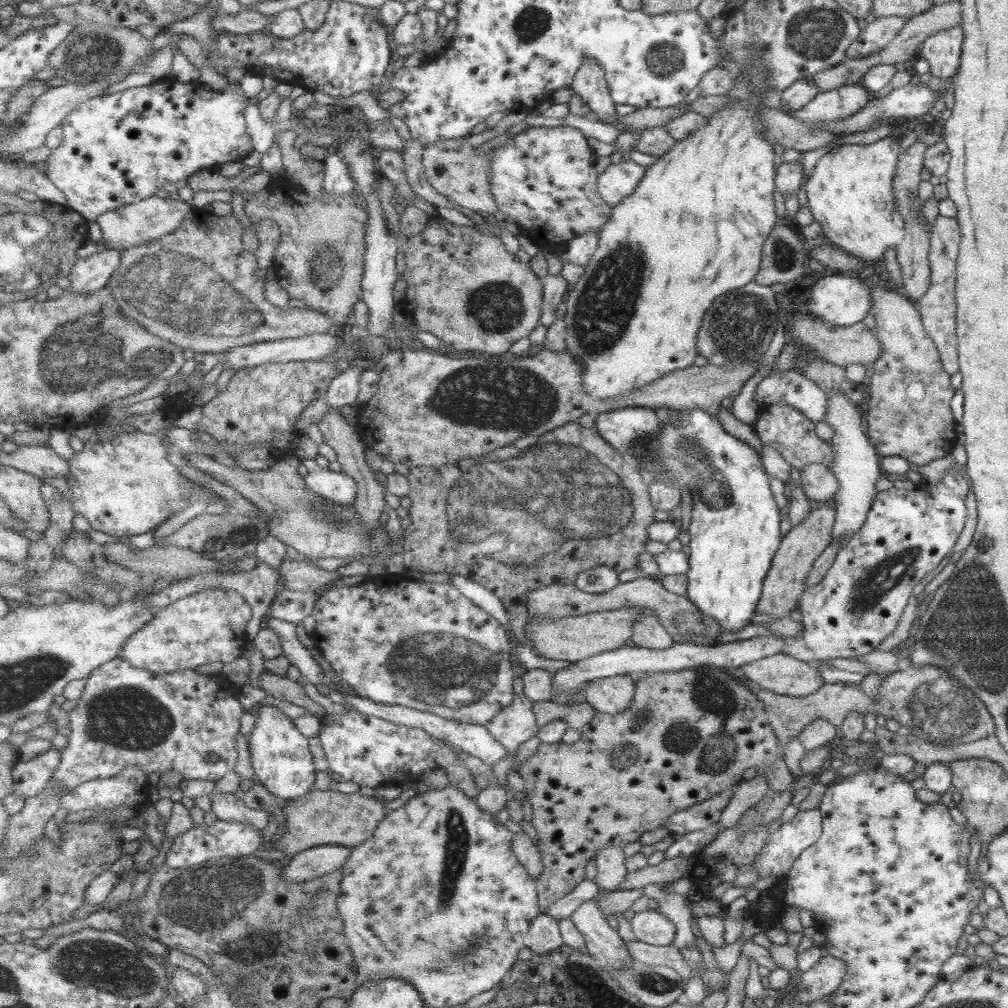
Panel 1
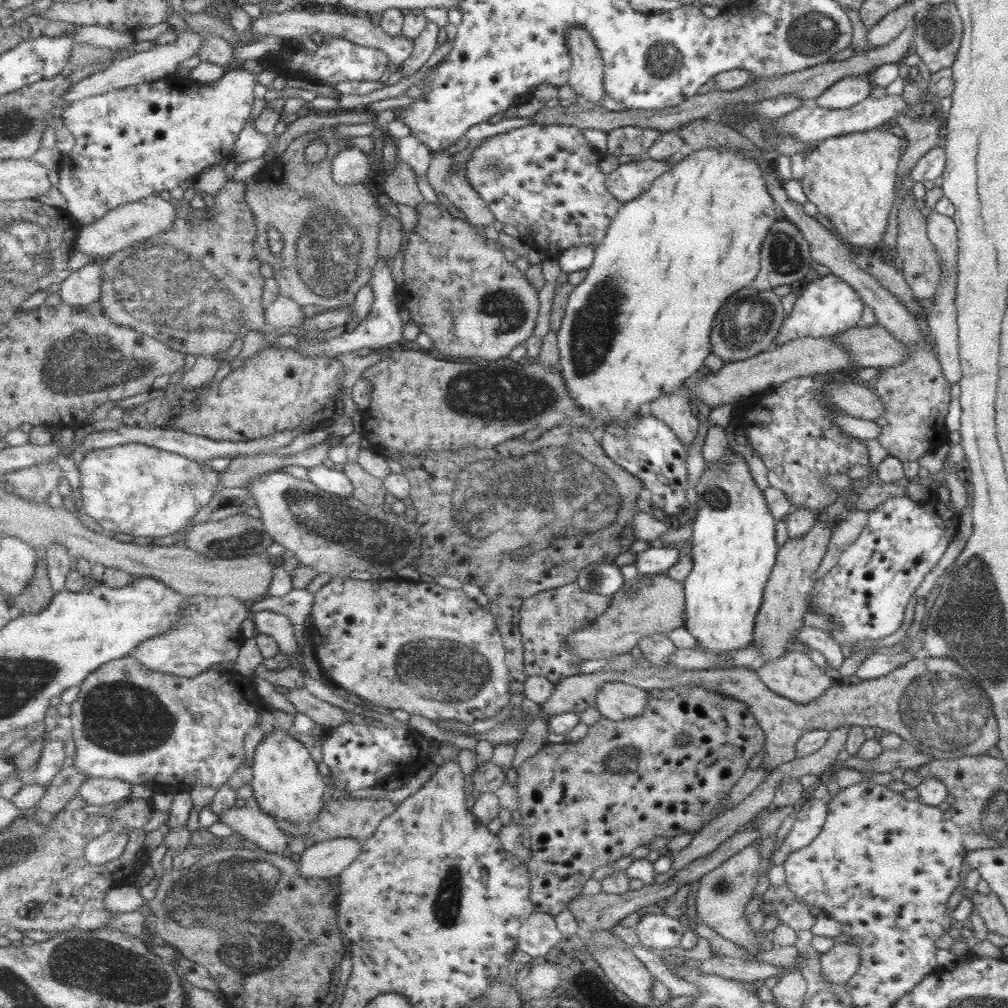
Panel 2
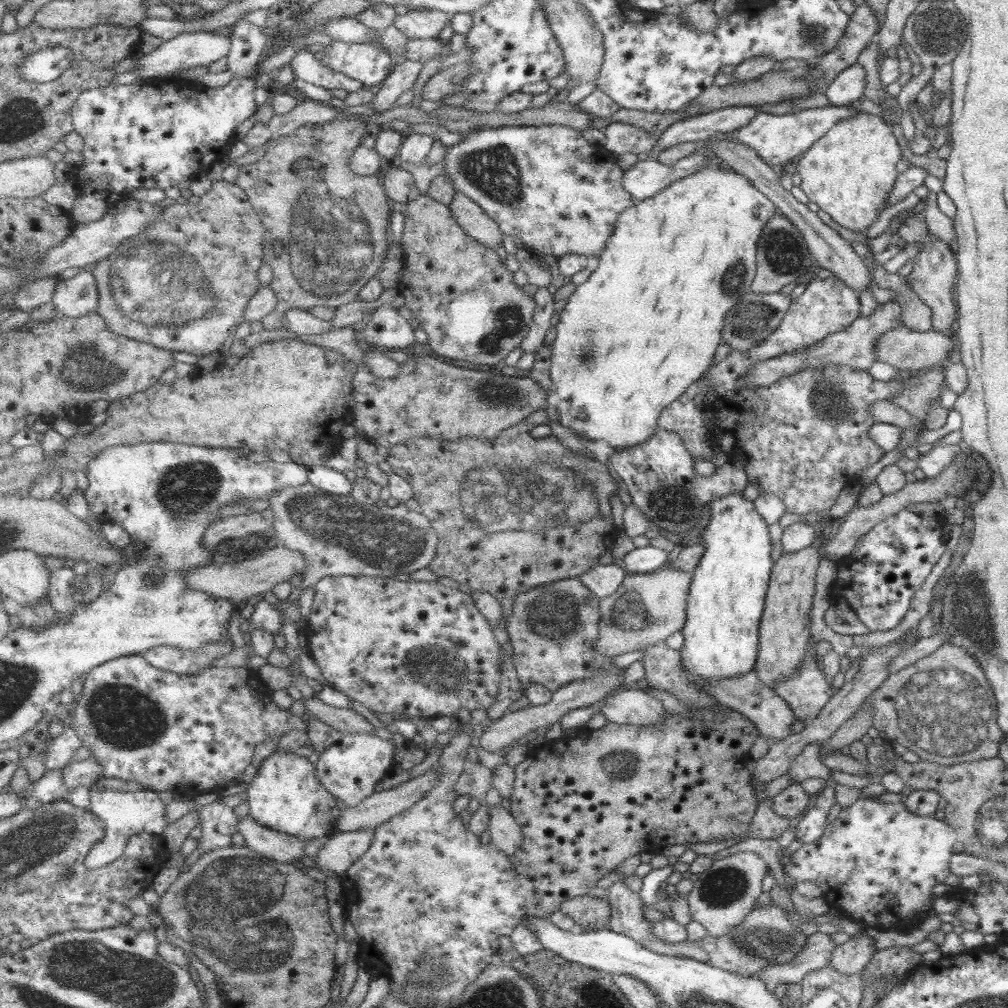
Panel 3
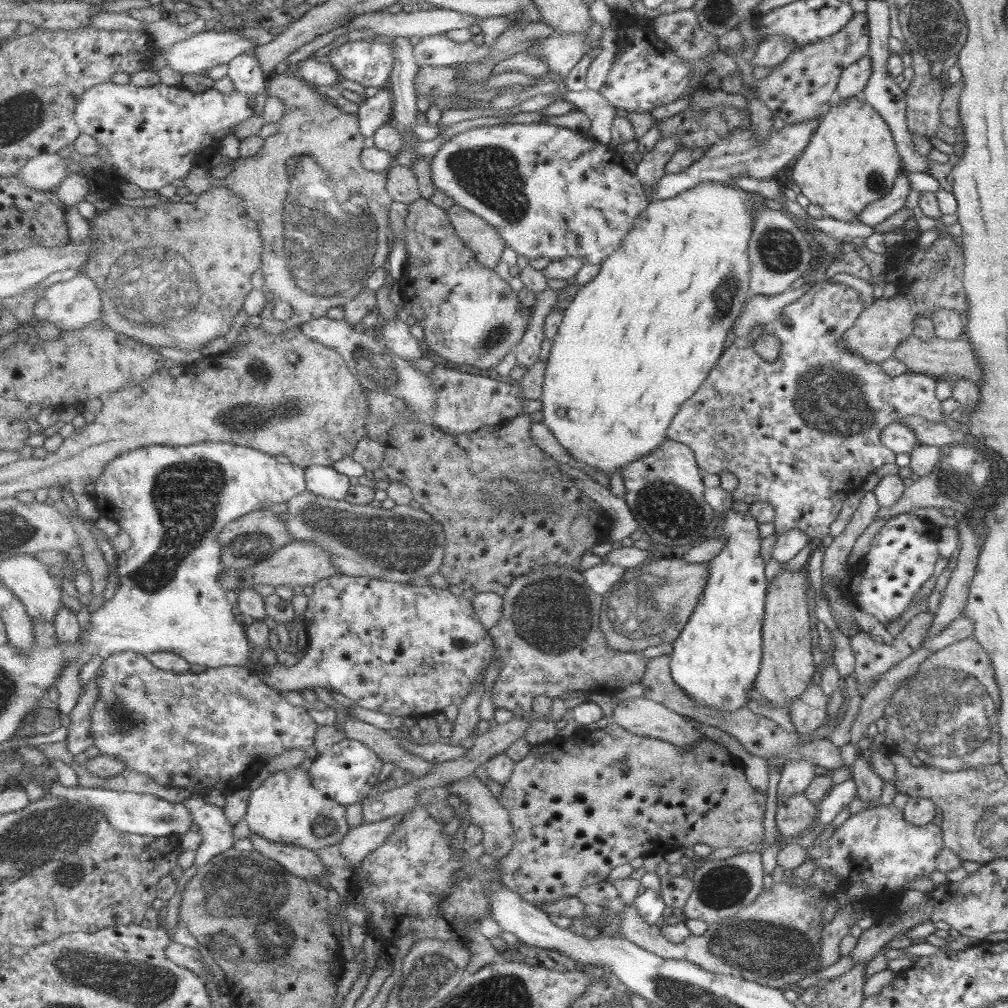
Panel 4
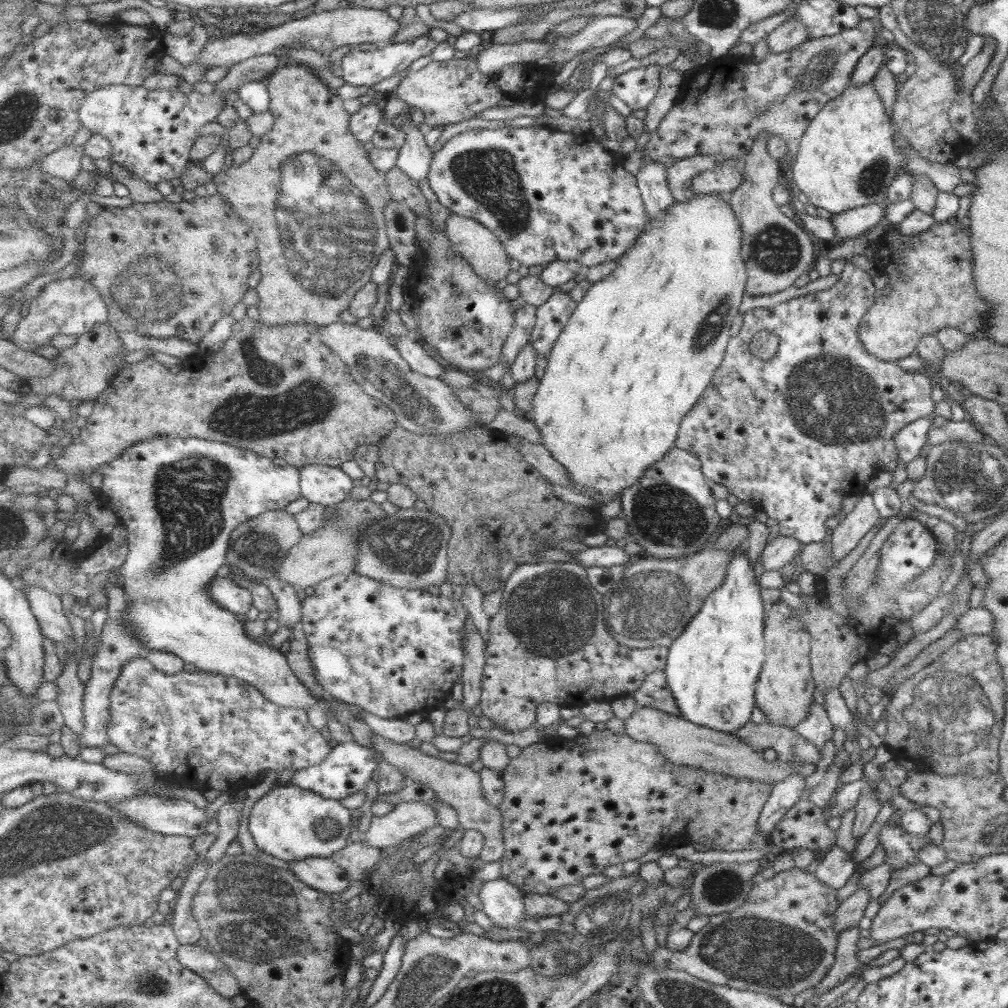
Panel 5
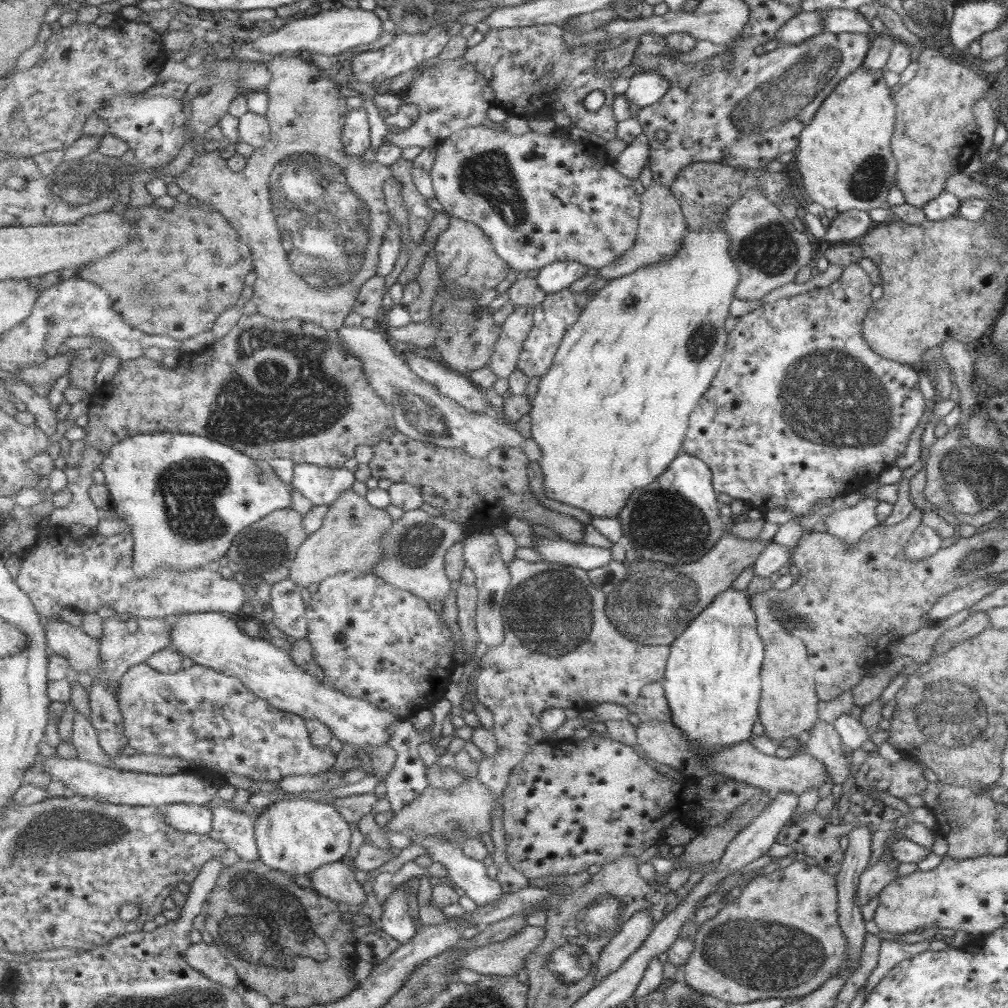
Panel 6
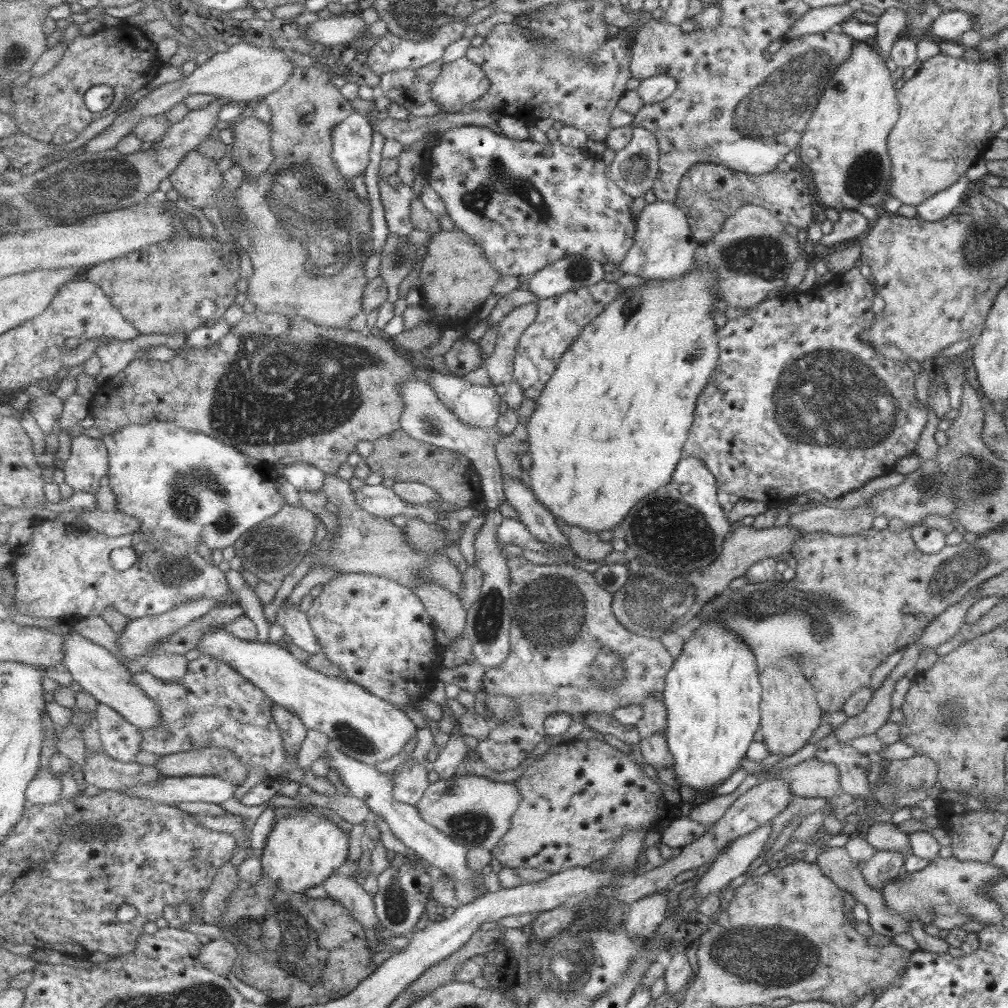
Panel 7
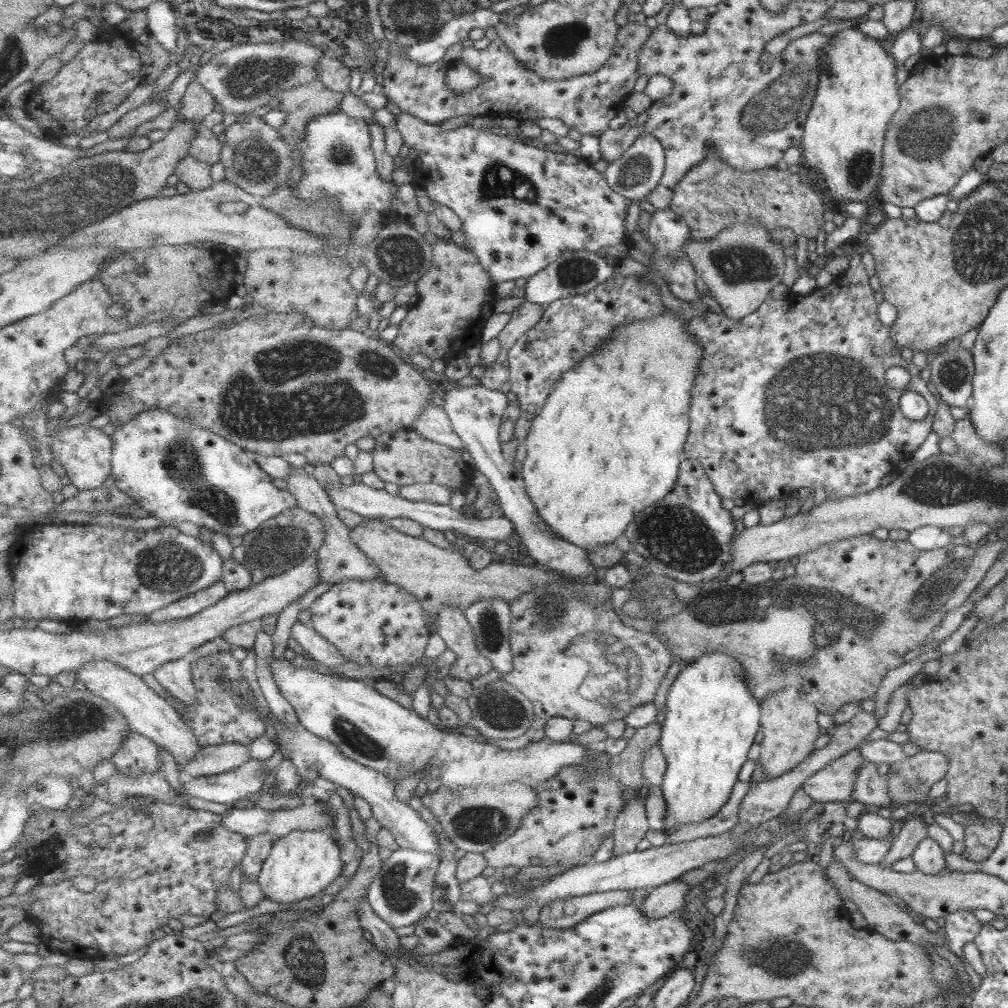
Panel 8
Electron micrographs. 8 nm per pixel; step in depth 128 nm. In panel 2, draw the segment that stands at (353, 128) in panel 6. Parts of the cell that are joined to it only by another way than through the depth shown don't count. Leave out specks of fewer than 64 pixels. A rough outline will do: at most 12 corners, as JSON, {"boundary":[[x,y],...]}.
{"boundary":[[427,21],[414,38],[411,58],[400,66],[401,76],[423,69],[437,48],[439,26]]}

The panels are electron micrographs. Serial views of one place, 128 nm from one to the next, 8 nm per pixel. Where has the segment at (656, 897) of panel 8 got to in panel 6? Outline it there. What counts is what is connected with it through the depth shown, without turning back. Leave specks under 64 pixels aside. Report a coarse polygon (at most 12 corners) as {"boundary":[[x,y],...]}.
{"boundary":[[650,908],[639,910],[605,945],[600,984],[640,948],[654,930]]}

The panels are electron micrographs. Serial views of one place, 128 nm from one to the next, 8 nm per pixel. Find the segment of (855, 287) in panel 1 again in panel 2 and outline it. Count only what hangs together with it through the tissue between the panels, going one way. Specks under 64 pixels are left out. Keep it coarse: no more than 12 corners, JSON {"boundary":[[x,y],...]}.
{"boundary":[[827,274],[805,286],[775,336],[831,337],[860,324],[864,304]]}

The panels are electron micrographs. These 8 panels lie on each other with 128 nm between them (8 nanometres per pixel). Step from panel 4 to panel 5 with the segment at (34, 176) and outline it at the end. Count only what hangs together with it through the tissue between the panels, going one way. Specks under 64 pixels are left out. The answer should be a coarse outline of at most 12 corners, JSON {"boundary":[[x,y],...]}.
{"boundary":[[68,145],[43,157],[43,175],[72,184],[84,146]]}

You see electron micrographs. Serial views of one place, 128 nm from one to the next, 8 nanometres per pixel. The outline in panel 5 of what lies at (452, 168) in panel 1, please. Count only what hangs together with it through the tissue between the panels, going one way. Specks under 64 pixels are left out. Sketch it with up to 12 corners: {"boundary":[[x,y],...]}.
{"boundary":[[452,213],[453,247],[483,279],[509,274],[509,253],[483,223]]}

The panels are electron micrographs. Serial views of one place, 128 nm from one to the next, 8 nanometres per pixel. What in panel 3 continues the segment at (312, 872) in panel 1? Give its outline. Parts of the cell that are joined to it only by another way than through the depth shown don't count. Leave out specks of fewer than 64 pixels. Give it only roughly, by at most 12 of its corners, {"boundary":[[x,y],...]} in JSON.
{"boundary":[[374,830],[335,832],[313,859],[343,876],[371,847]]}

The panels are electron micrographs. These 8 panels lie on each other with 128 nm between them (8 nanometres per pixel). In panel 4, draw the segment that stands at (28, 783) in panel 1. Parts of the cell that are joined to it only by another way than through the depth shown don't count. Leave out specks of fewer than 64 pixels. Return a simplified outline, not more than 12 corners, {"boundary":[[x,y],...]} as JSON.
{"boundary":[[96,676],[85,684],[66,737],[72,755],[95,746],[91,711],[99,697]]}

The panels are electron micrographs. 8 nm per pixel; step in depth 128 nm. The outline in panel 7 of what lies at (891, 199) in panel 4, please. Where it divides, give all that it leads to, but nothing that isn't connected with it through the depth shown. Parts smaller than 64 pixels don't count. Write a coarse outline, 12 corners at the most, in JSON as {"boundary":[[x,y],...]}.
{"boundary":[[854,209],[838,212],[825,246],[865,234],[868,221]]}

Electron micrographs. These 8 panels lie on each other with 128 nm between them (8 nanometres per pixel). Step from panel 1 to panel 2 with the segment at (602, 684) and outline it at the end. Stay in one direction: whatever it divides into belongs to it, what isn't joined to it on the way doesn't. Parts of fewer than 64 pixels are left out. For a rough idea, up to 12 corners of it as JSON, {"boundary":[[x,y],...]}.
{"boundary":[[610,678],[599,689],[603,717],[643,715],[649,691]]}

